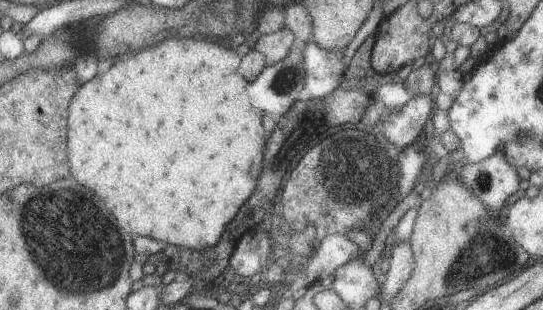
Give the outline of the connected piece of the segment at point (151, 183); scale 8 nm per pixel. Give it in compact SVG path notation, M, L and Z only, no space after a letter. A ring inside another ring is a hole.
M179 36L163 38L163 42L159 42L155 46L117 58L109 72L97 74L75 92L75 96L69 102L67 118L69 166L73 170L75 180L81 186L93 190L103 202L107 202L107 208L111 206L111 212L115 214L115 220L117 220L117 229L121 230L121 234L127 232L129 236L137 236L137 234L141 234L143 237L149 236L164 245L179 247L185 253L202 251L220 242L223 232L255 191L257 180L261 175L261 168L263 168L266 141L272 134L263 127L262 112L255 109L250 103L247 92L250 83L238 72L241 60L241 56L235 50L223 48L215 42L207 42L205 39L179 38Z

